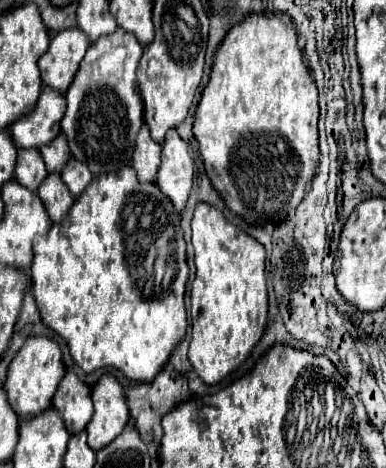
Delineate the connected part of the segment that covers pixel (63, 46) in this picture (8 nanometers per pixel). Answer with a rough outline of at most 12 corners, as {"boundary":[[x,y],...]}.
{"boundary":[[79,29],[51,39],[39,59],[45,85],[65,93],[89,39]]}

